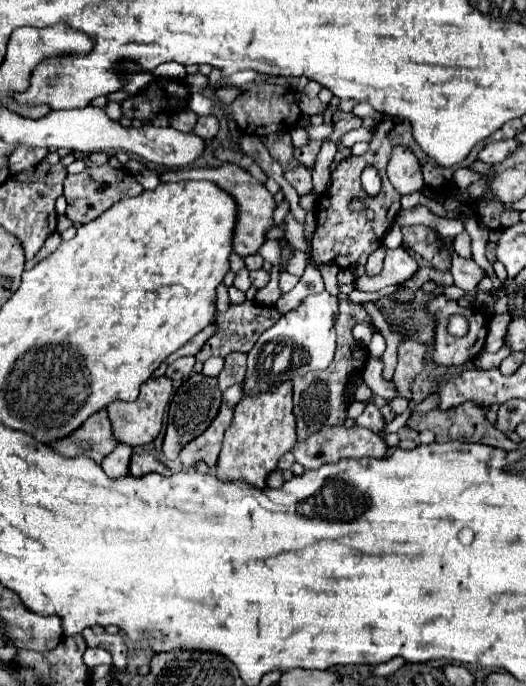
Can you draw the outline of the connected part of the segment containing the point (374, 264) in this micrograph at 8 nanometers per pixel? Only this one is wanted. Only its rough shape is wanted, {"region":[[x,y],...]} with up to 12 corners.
{"region":[[386,246],[374,250],[366,262],[366,274],[376,276],[382,270]]}

